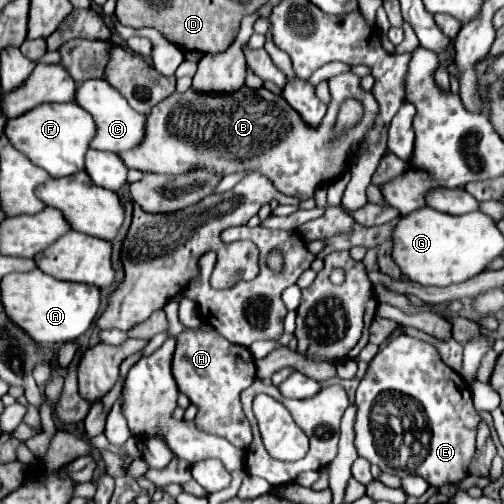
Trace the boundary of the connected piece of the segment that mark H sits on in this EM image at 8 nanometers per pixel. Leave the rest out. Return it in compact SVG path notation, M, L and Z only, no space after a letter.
M187 330L187 332L177 336L177 348L175 348L175 354L173 354L173 376L177 380L179 392L187 394L189 400L199 408L199 412L195 416L195 424L201 430L215 434L215 436L223 436L237 448L247 448L251 444L251 440L253 440L251 426L249 426L249 420L243 414L241 400L239 400L239 394L245 388L249 388L251 382L255 380L255 358L251 356L249 348L231 344L227 338L219 336L219 332L215 332L215 330L207 330L207 332Z

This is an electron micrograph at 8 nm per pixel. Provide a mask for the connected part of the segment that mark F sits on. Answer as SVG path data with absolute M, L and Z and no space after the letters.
M75 102L67 104L41 104L23 116L11 118L5 126L5 134L19 152L23 152L35 166L47 170L53 178L71 176L83 172L83 160L95 138L97 126L87 110Z

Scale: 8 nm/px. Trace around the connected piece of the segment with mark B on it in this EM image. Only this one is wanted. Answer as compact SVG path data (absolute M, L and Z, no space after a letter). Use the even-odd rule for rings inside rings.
M353 72L329 78L329 92L331 102L319 126L309 126L283 96L267 88L255 90L243 86L235 92L219 94L197 92L195 88L189 88L183 94L173 92L149 112L143 142L135 150L121 152L119 156L127 168L167 176L179 176L193 170L215 172L221 178L237 172L259 172L261 176L267 176L285 196L307 200L313 196L317 186L331 184L349 170L351 146L365 140L367 132L375 124L375 116L379 114L377 100L371 92L361 88L361 78ZM345 98L361 100L365 114L361 122L349 130L347 142L341 138L331 144L331 128L335 124L339 104Z

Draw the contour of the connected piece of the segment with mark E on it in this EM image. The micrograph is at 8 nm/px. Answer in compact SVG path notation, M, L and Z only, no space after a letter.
M407 334L389 338L369 362L355 404L357 452L383 472L421 476L435 488L467 476L479 414L473 408L467 382L441 362L431 344Z

